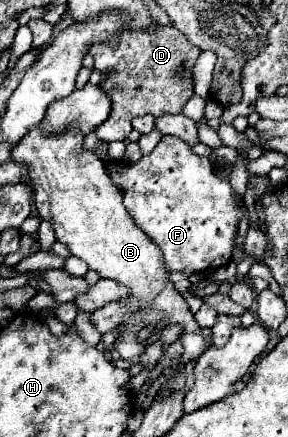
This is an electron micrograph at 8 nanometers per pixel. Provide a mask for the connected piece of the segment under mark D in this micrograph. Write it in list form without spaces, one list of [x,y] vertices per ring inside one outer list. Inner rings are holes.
[[[158,26],[152,32],[122,32],[116,44],[96,44],[90,48],[90,54],[94,58],[94,68],[108,72],[108,80],[100,86],[112,92],[112,114],[96,128],[102,142],[128,138],[134,116],[180,114],[182,106],[194,94],[194,64],[200,52],[174,26]]]

